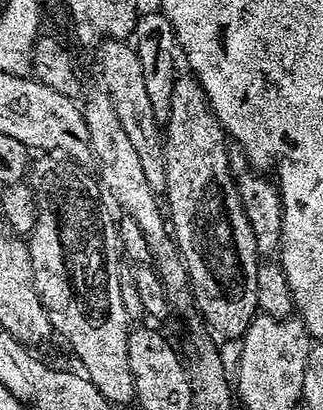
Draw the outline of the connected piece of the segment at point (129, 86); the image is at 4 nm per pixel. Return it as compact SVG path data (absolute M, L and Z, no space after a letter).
M106 40L100 45L101 80L105 83L104 95L109 97L111 106L115 106L115 115L139 158L139 166L143 166L143 175L153 187L153 191L161 194L165 191L165 145L163 128L155 118L155 110L151 110L151 102L147 95L147 85L143 79L143 65L139 62L139 54L132 43L119 40Z

